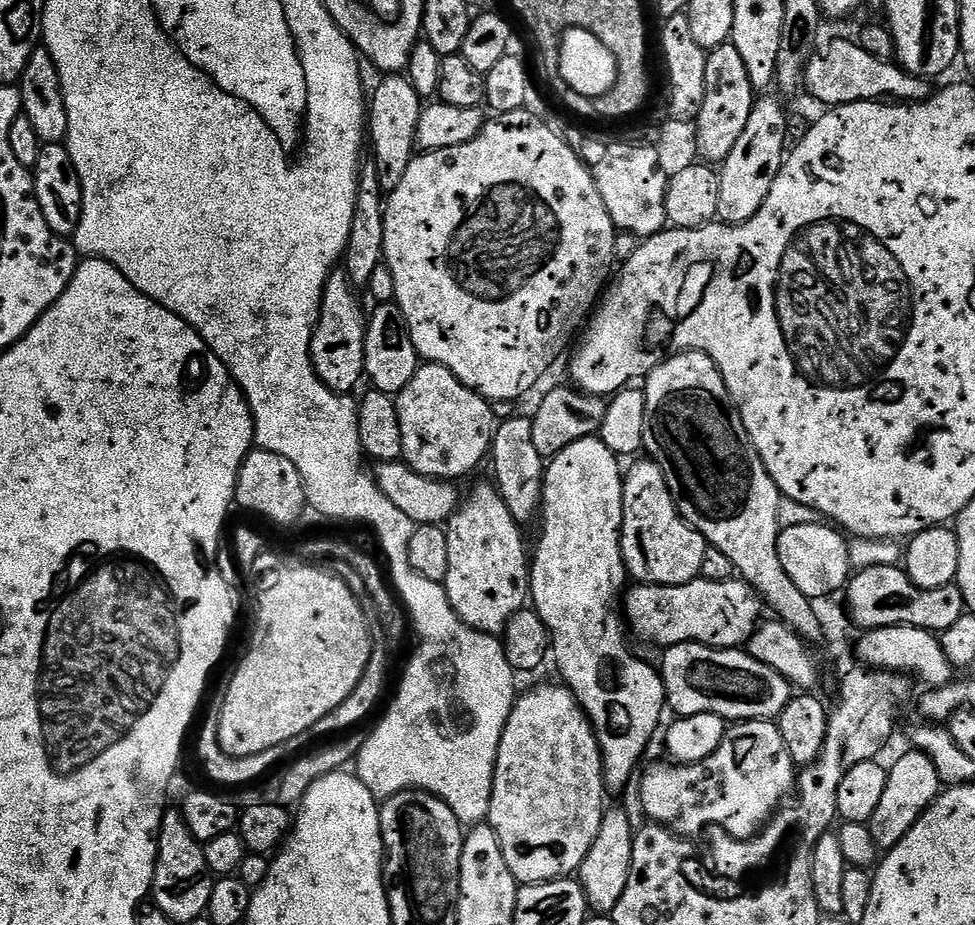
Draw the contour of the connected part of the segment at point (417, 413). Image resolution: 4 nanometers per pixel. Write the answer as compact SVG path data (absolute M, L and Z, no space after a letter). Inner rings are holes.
M421 363L395 401L398 422L402 426L402 460L418 474L456 482L459 476L474 471L483 460L485 463L498 427L498 419L492 413L493 405L470 391L457 376L446 370L446 366Z

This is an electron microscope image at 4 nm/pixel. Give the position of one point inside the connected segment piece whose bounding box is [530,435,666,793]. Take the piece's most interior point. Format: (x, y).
(576, 574)

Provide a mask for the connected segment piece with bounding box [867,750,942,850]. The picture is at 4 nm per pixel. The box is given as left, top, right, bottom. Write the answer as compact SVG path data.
M908 750L905 756L897 758L888 768L886 790L878 802L878 810L874 810L874 818L867 822L870 834L874 834L877 849L887 850L898 846L902 838L918 822L922 813L931 806L940 795L942 785L938 778L938 770L934 770L934 762L926 754Z

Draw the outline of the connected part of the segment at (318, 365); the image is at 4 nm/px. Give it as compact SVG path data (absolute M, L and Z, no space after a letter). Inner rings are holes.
M333 270L324 284L320 316L312 333L312 371L318 374L331 392L355 393L364 374L364 343L368 333L366 308L360 305L358 290L350 282L347 272Z

